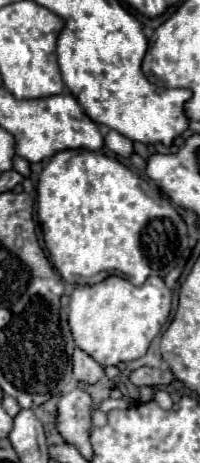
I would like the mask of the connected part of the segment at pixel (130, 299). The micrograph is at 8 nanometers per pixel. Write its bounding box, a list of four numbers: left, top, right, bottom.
[68,276,172,364]

